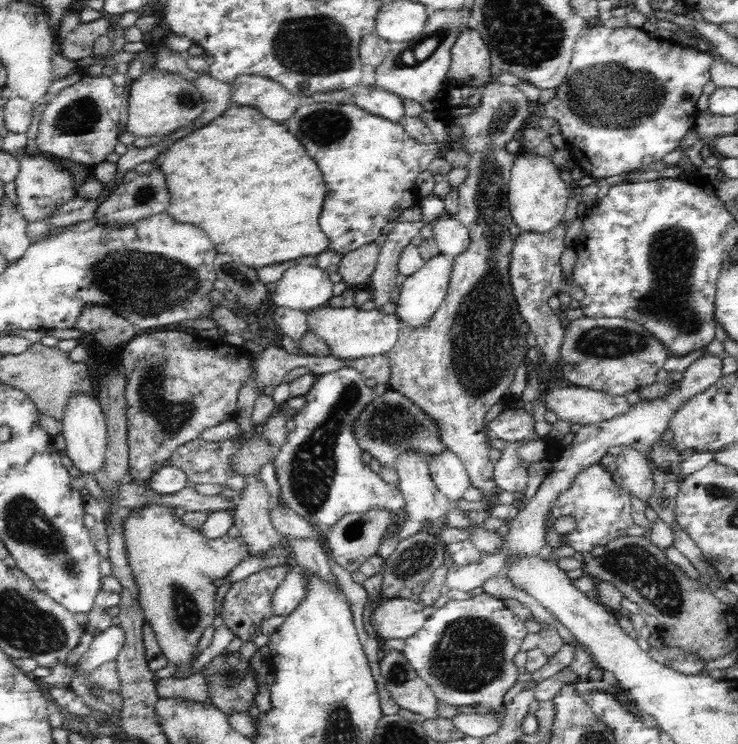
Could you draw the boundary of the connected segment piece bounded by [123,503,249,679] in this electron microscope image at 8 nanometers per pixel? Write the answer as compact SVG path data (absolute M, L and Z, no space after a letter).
M148 503L131 509L131 514L123 520L123 538L129 568L132 569L139 589L139 601L145 620L152 627L167 664L177 664L176 672L186 671L185 676L180 678L185 679L193 675L189 670L198 658L194 655L194 650L202 633L208 625L212 625L215 617L218 586L212 582L226 578L248 556L249 550L242 536L231 538L226 534L215 539L206 538L200 529L184 525L182 519L174 515L174 510L174 507L158 503Z

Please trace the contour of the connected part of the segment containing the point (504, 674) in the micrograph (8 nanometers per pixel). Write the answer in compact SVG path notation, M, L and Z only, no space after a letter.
M482 593L468 600L450 599L443 607L429 610L424 626L406 639L403 653L442 707L448 704L454 707L498 709L504 706L504 696L517 682L520 670L512 658L520 651L520 644L526 634L528 631L524 621L510 612L502 599Z

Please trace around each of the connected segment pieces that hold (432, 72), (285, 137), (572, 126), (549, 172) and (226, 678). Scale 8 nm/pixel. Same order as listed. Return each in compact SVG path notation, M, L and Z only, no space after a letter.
M463 7L460 10L436 10L425 22L423 31L416 38L406 43L392 43L390 52L375 70L374 87L380 87L400 98L410 98L420 104L434 102L436 94L447 87L448 68L452 62L452 44L464 30L471 28L470 16L464 16Z
M240 105L228 107L218 118L214 118L208 126L196 130L192 136L186 134L186 138L180 138L178 142L174 142L166 150L162 150L153 164L164 170L164 175L168 176L166 182L172 182L172 202L170 202L170 208L166 210L167 214L176 214L178 222L194 224L194 226L200 226L202 230L206 230L210 240L214 242L213 245L217 253L230 255L236 263L258 269L307 256L317 257L328 250L331 244L318 226L318 220L320 220L320 214L322 214L322 204L324 204L324 198L326 198L326 182L322 178L322 172L318 170L318 164L306 154L304 146L298 142L298 138L294 134L290 134L282 124L268 120L257 108Z
M598 22L595 26L586 29L586 32L584 31L577 36L567 75L564 78L564 82L558 86L550 102L544 104L543 116L550 116L550 118L555 118L559 122L561 134L567 141L568 149L572 152L577 166L586 172L586 174L600 179L616 176L616 174L622 172L630 173L638 168L646 169L652 162L662 160L668 152L676 150L679 147L680 140L686 136L686 132L693 130L696 117L699 115L697 98L703 93L704 84L711 80L710 67L718 59L720 58L712 52L699 51L695 46L688 47L678 44L673 40L661 40L655 36L650 37L640 27L630 27L627 25L614 29L601 25Z
M519 152L513 160L507 195L513 222L523 232L535 232L535 234L548 232L560 222L564 222L568 198L572 196L571 189L562 180L558 167L550 158L523 152Z
M238 651L220 653L203 666L207 674L210 706L220 709L226 716L248 712L258 694L258 682L250 662L240 658Z

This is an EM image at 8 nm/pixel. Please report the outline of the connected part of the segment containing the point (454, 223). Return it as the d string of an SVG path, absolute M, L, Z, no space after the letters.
M449 214L436 218L432 224L432 238L438 243L440 254L449 257L461 255L469 247L468 230Z

